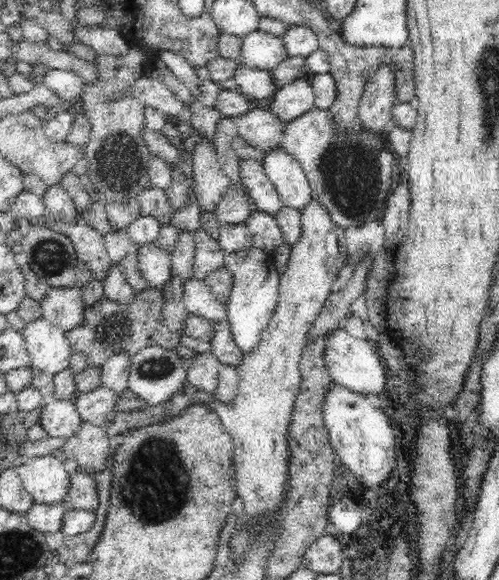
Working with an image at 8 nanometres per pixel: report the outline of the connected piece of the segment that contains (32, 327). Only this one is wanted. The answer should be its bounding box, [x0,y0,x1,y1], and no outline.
[21,318,73,375]

